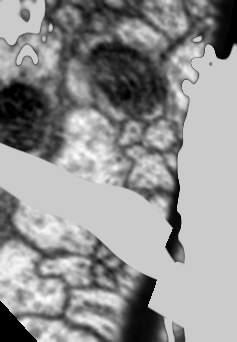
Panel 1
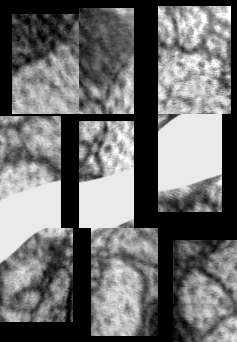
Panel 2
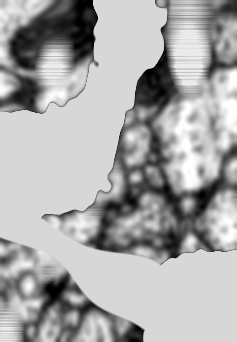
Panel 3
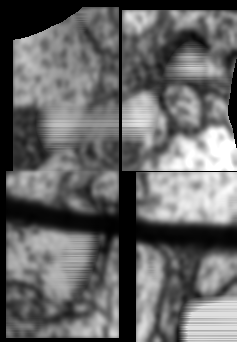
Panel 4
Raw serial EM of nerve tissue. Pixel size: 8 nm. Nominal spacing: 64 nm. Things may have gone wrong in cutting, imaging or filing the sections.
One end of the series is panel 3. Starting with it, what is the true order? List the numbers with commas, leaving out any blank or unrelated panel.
3, 2, 1, 4

